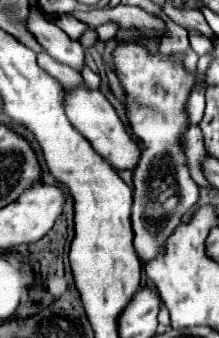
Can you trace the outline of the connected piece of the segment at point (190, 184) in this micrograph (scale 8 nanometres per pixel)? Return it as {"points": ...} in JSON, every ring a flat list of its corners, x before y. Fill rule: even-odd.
{"points":[[127,43,119,45,113,53,115,73,127,91,127,111,133,135,141,141,143,153,137,169,133,171,133,233,135,249,143,263,153,259,169,233,185,219,189,219,199,199,199,187,191,179,179,147,179,135,187,127,185,103,195,81,195,73,187,73,183,65,169,61,165,55,149,55,143,47]]}

